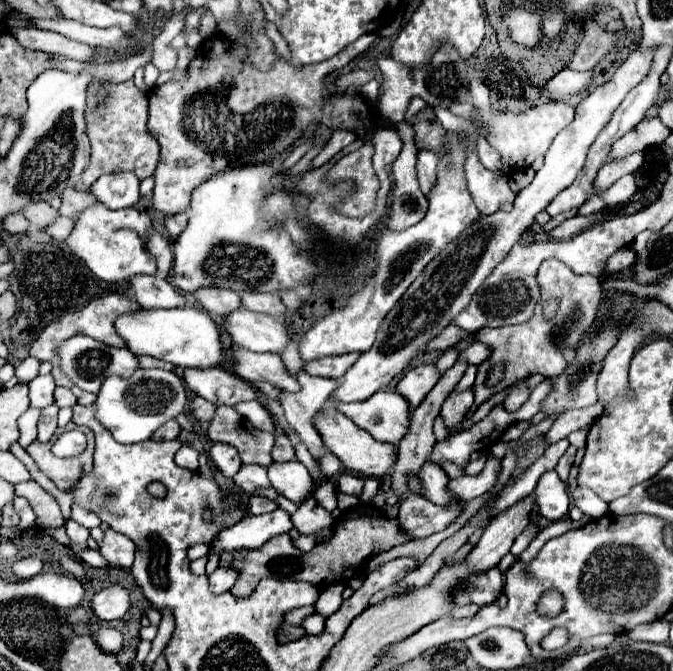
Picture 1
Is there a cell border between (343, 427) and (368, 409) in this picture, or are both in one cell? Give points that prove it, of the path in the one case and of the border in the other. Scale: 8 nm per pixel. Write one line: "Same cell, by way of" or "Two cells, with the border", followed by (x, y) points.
Two cells, with the border (332, 405), (341, 414), (357, 423), (357, 426), (360, 426), (363, 430), (368, 430), (369, 434), (373, 435), (373, 438), (396, 445)

